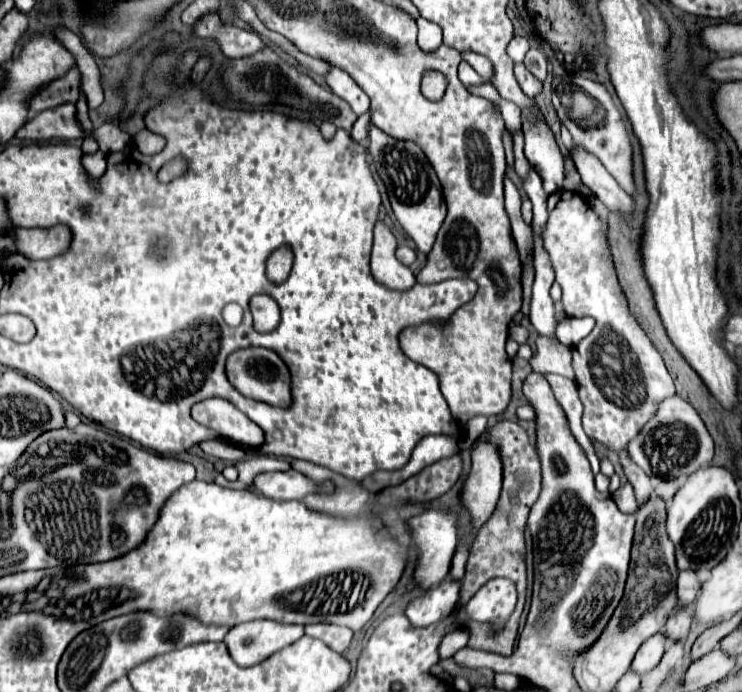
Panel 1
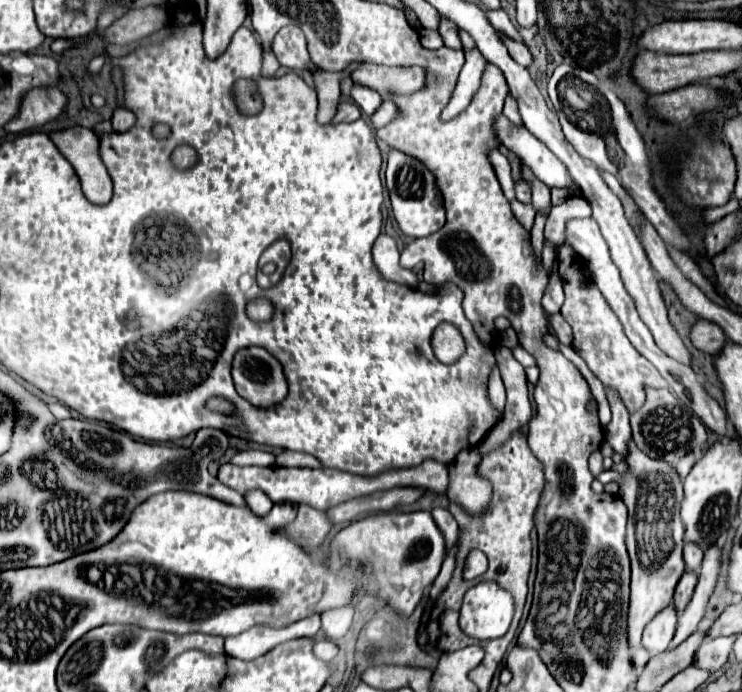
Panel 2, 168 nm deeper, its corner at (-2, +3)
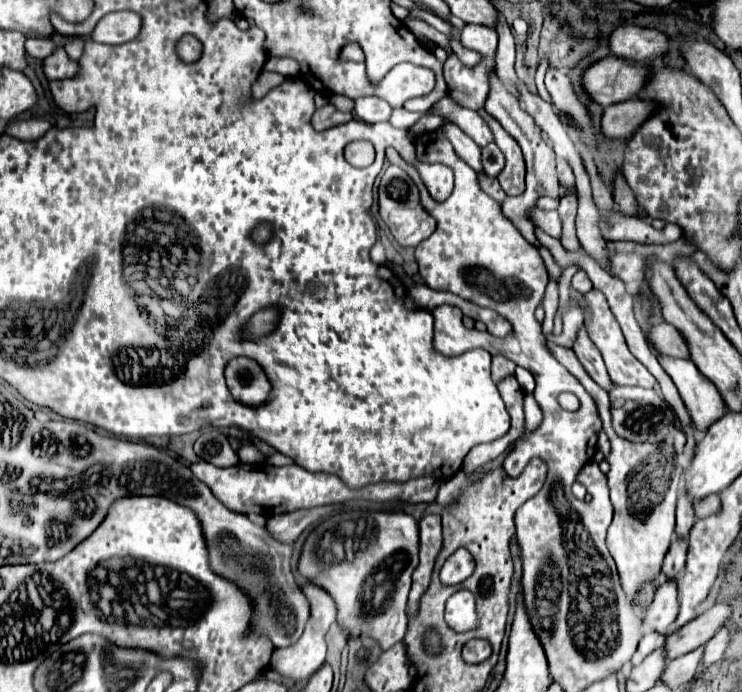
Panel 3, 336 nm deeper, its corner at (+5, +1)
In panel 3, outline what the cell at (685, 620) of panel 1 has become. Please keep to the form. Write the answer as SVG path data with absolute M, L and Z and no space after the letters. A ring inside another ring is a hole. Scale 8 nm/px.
M676 540L672 546L670 546L670 552L666 554L664 558L664 576L668 580L676 580L680 570L686 566L686 548L688 548L688 542L686 540Z

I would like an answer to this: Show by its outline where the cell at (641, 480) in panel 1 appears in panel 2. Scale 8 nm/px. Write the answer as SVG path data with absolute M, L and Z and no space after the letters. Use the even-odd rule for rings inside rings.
M605 388L605 394L607 394L607 400L611 404L611 412L613 412L613 420L605 428L605 438L607 438L607 442L611 444L611 448L615 452L625 456L625 442L629 442L629 438L631 438L629 410L625 408L625 404L623 404L617 390Z

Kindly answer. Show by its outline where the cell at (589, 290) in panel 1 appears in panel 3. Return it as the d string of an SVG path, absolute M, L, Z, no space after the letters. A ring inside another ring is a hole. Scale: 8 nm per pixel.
M590 290L588 294L584 294L584 300L586 300L588 308L582 308L580 302L576 302L574 298L570 298L568 304L560 308L560 316L564 312L568 312L570 308L580 308L582 310L582 314L584 314L584 328L586 328L590 340L594 342L594 346L600 350L612 382L616 386L642 386L642 388L646 388L646 384L652 384L652 388L654 388L656 386L654 376L650 376L650 372L646 370L646 366L642 366L638 360L634 360L634 356L630 356L630 350L626 348L626 340L622 336L620 324L616 322L614 314L610 312L610 306L606 304L606 296L602 296L602 292L598 292L598 290Z

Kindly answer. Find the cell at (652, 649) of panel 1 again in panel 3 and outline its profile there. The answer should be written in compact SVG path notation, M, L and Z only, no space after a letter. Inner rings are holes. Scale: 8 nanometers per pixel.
M668 580L658 588L652 604L648 606L644 614L644 624L648 624L660 636L668 636L670 626L676 620L676 614L678 614L676 582Z

